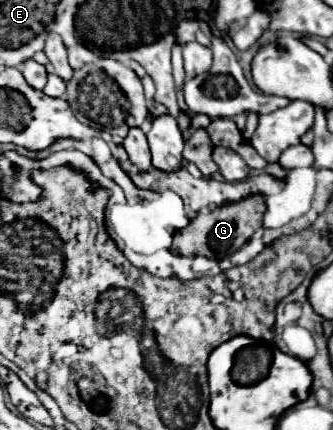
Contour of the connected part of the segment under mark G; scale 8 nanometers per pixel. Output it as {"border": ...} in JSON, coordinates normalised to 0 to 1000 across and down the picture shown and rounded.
{"border":[[[754,451],[718,470],[658,479],[646,488],[604,488],[592,507],[568,516],[562,530],[538,535],[520,549],[520,586],[550,595],[616,595],[616,600],[670,600],[718,581],[772,535],[790,526],[790,498],[802,479],[784,451]]]}

